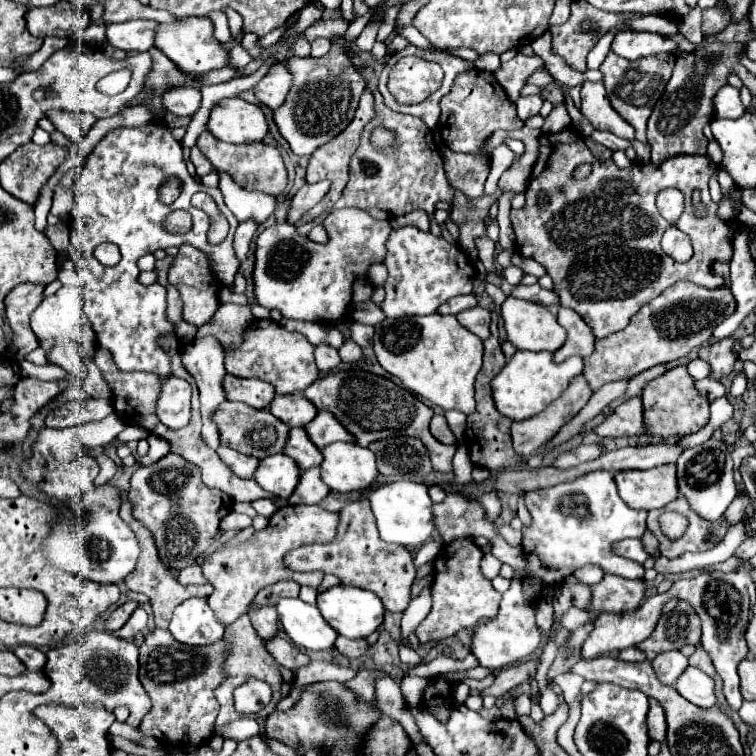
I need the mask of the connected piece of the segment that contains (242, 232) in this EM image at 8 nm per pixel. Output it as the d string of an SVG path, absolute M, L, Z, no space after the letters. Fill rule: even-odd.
M251 219L238 225L234 234L234 250L236 250L240 262L244 262L246 252L248 252L250 244L252 244L252 240L256 236L257 228L257 223Z

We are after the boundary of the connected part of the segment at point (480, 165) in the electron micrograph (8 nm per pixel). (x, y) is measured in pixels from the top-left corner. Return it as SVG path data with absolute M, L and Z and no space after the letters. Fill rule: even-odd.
M442 148L442 160L448 181L453 188L468 198L477 198L484 194L484 184L490 166L482 156L456 154L450 148Z

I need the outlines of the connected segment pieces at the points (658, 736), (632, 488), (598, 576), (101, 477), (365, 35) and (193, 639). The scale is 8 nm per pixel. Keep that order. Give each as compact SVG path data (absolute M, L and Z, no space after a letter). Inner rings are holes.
M648 698L650 700L650 712L648 712L648 734L652 740L658 742L666 742L666 718L664 718L664 710L660 706L660 702L656 698Z
M664 464L650 470L614 472L620 498L634 510L664 508L678 496L676 466Z
M584 566L578 574L576 574L576 580L582 582L582 584L596 584L604 578L604 572L600 570L600 566Z
M100 454L100 456L96 458L96 461L99 464L100 471L98 476L96 476L94 484L95 486L102 486L114 478L114 474L116 474L117 471L117 465L114 460L109 458L106 454Z
M370 22L370 24L364 28L364 32L356 38L356 50L358 50L358 52L370 52L372 46L374 46L376 32L378 32L376 22Z
M188 598L172 616L170 634L186 646L210 646L222 640L222 624L206 606L206 598Z

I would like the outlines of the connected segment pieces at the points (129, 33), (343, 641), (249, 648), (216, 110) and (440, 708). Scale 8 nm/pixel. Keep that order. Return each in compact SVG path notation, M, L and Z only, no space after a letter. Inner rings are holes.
M128 20L122 24L106 26L106 42L114 48L128 52L148 52L154 42L154 28L158 24L150 20Z
M338 636L336 638L336 650L344 656L350 656L350 658L358 658L358 656L364 656L368 650L370 650L370 644L366 640L348 640L344 636Z
M242 616L238 618L233 624L225 628L223 635L224 639L228 641L228 650L224 652L224 664L222 664L222 674L224 674L224 680L220 682L220 686L214 690L214 696L220 704L220 714L216 718L216 726L222 726L226 722L232 722L232 720L238 720L238 718L244 718L244 714L236 712L234 708L234 690L238 686L242 686L244 682L248 682L248 678L256 678L256 680L262 680L266 684L270 684L272 688L272 702L270 702L270 708L264 708L262 712L258 714L252 714L252 718L256 720L262 720L266 718L270 712L276 710L278 702L288 696L288 692L292 690L292 672L290 670L284 670L282 674L282 668L278 666L278 662L274 662L274 658L270 658L270 654L266 654L264 646L262 646L262 640L260 636L256 634L256 630L252 628L248 616Z
M224 98L212 108L206 130L218 140L242 144L260 142L268 132L268 124L260 106L242 98Z
M436 674L434 678L430 678L422 694L422 706L442 724L446 724L450 718L450 710L454 708L454 682L450 682L444 674Z

